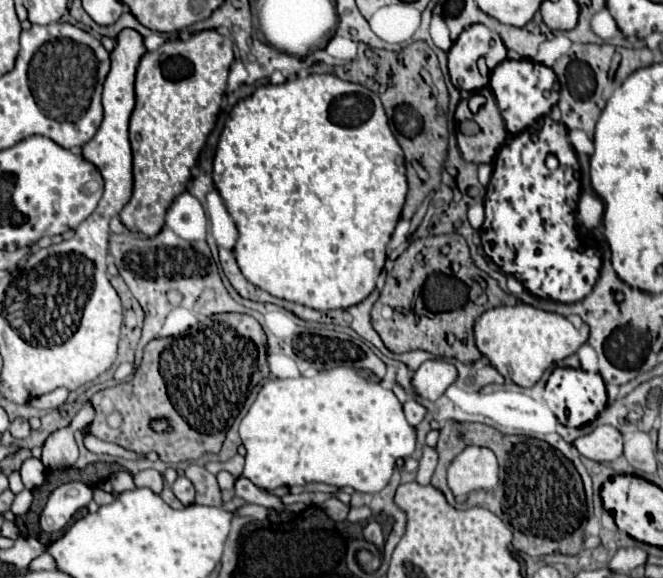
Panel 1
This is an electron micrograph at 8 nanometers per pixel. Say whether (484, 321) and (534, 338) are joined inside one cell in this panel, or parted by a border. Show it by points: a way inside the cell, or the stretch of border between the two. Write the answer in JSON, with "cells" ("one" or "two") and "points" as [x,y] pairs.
{"cells":"one","points":[[532,332]]}

